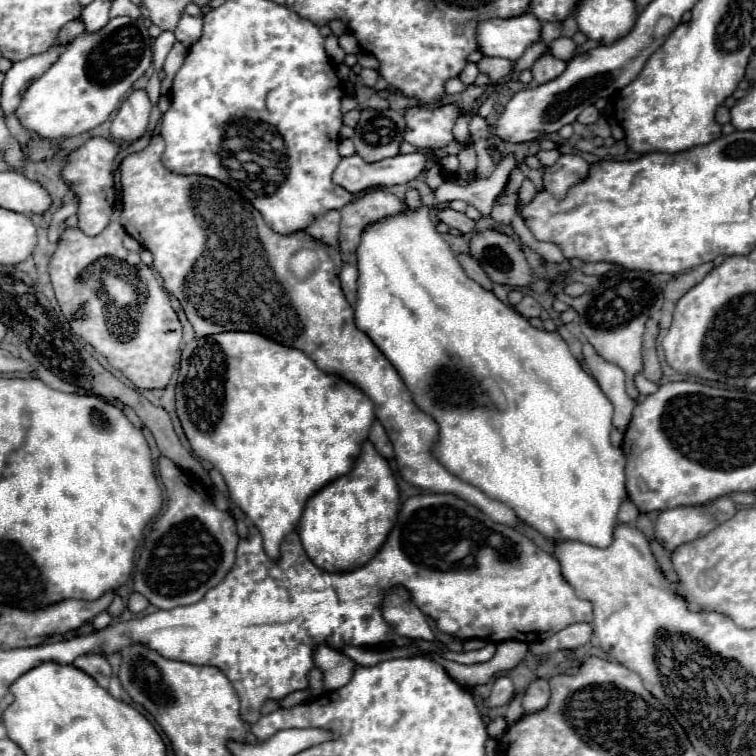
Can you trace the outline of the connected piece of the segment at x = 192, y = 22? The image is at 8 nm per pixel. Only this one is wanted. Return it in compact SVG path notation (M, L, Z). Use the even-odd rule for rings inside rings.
M182 14L176 24L176 30L174 30L176 39L182 42L186 48L190 48L202 36L202 22L204 22L202 14L200 16Z

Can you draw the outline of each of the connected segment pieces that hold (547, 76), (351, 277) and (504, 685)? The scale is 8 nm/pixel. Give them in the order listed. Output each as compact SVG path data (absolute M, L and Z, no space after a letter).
M542 56L532 64L530 70L534 74L536 84L546 84L546 82L558 78L566 70L566 66L568 64L564 60L558 60L558 58L552 58L552 56Z
M344 264L340 272L342 290L346 294L346 300L354 306L356 304L356 280L358 280L358 268L354 264Z
M501 676L495 680L492 692L485 701L485 705L490 708L503 706L510 702L514 694L513 682L508 677Z

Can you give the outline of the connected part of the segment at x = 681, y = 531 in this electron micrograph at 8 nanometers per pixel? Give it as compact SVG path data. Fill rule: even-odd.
M718 498L706 506L678 506L660 512L656 520L656 538L668 550L706 536L722 522L736 514L736 504L730 498Z

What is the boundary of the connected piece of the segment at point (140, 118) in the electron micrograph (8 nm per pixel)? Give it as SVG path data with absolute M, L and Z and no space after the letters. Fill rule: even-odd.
M134 90L112 120L110 136L120 142L136 142L148 128L152 104L144 90Z

